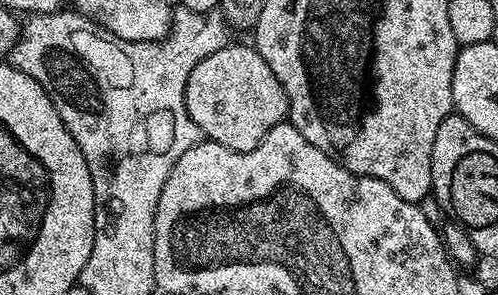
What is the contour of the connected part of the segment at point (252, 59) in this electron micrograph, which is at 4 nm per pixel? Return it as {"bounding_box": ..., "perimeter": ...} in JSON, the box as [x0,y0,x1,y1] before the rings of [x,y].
{"bounding_box":[185,42,288,152],"perimeter":[[[228,42],[209,58],[197,62],[185,86],[185,106],[206,139],[238,152],[253,150],[273,126],[288,119],[285,90],[277,82],[277,74],[269,70],[265,58],[250,43]]]}

